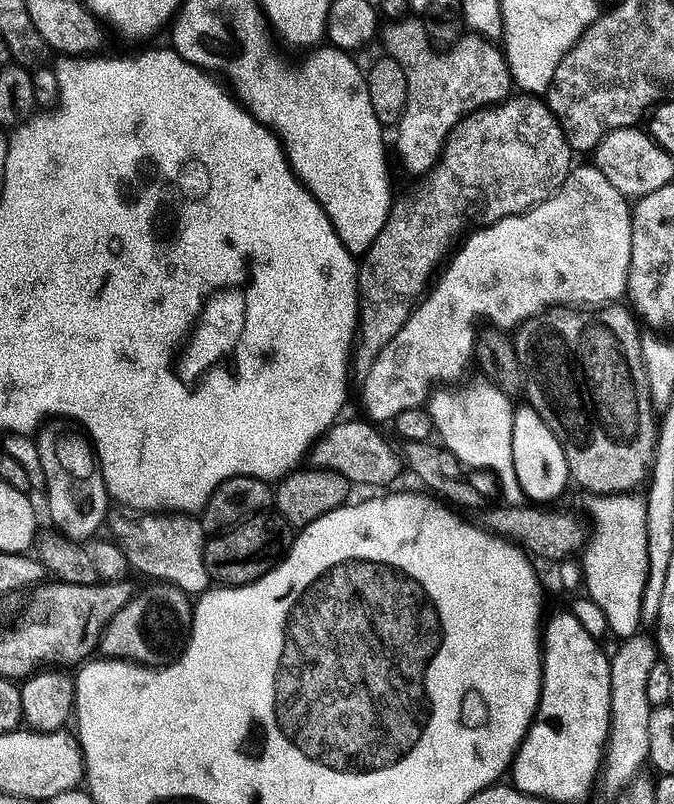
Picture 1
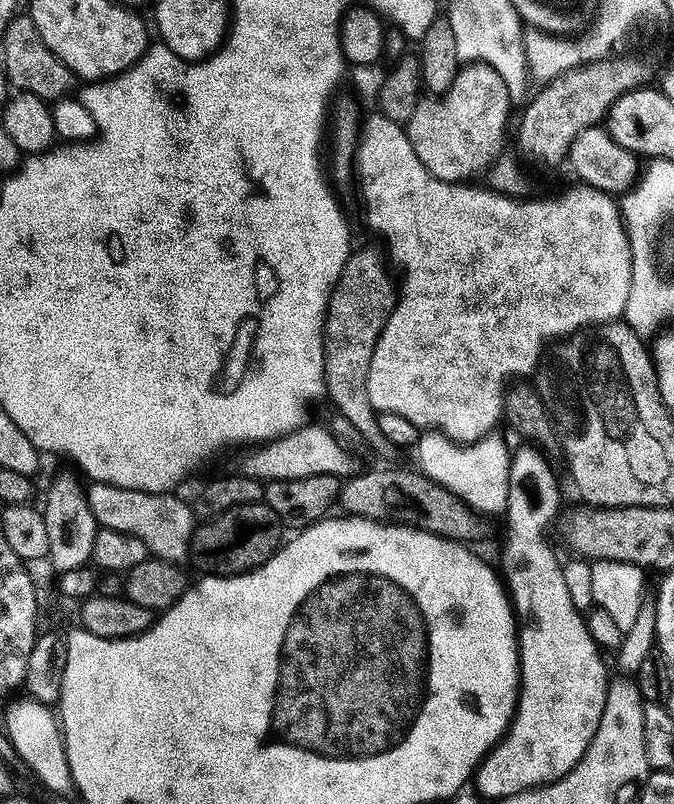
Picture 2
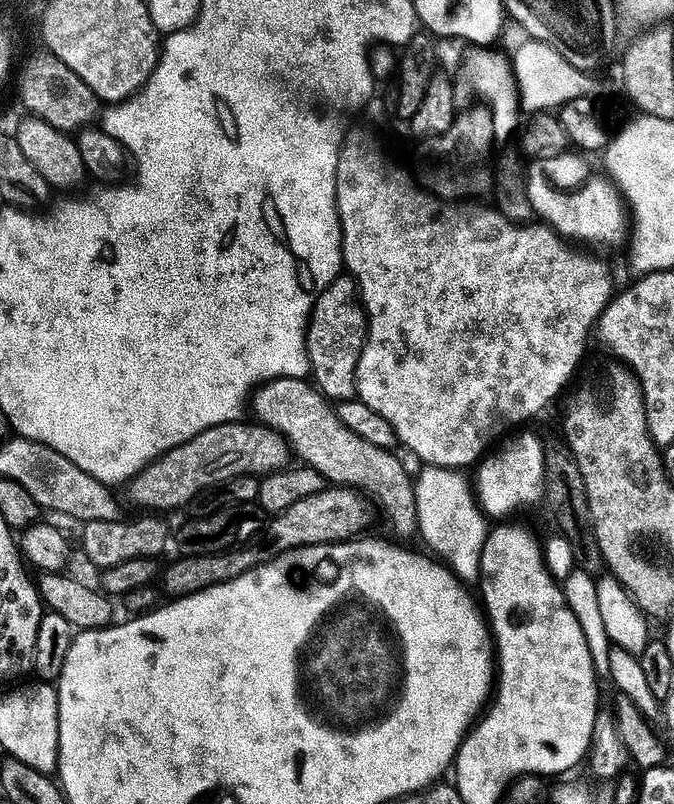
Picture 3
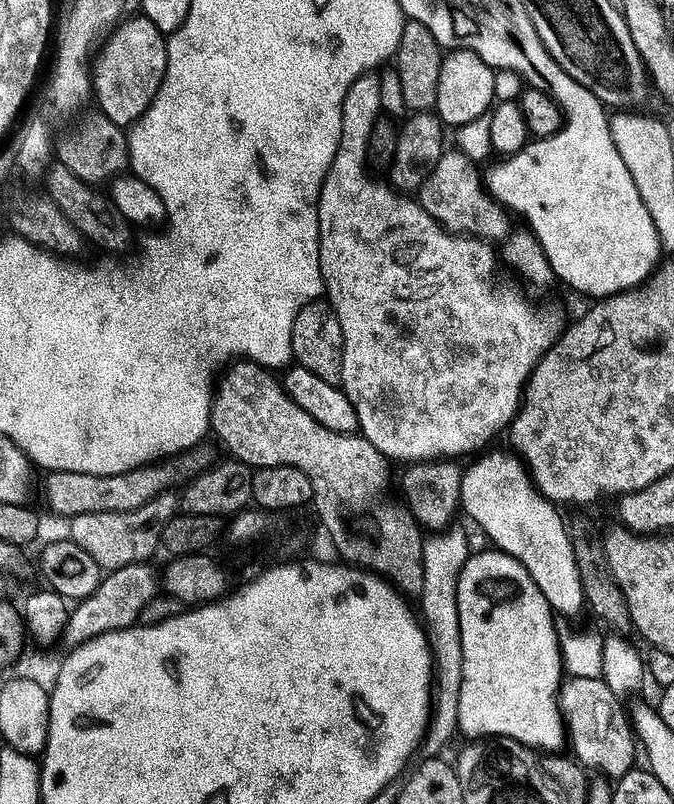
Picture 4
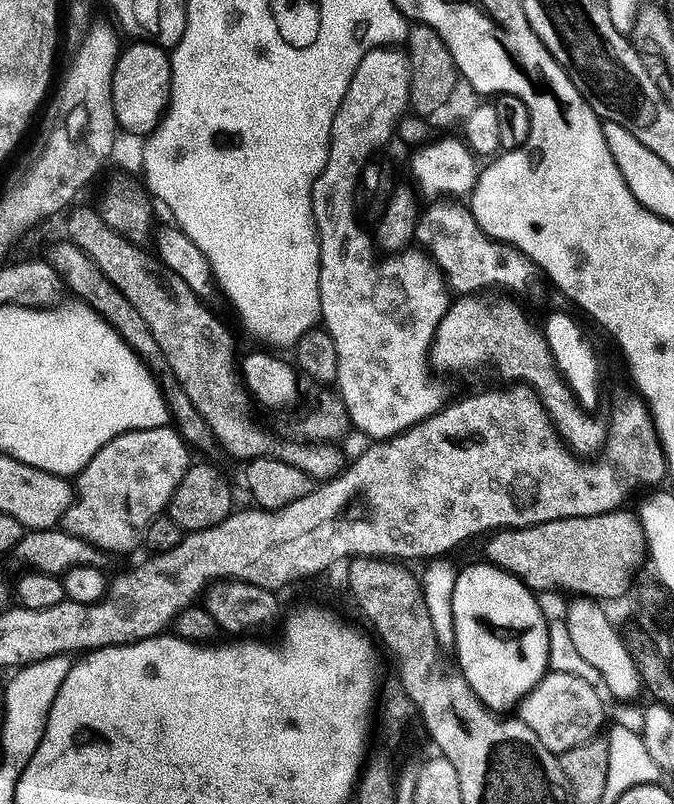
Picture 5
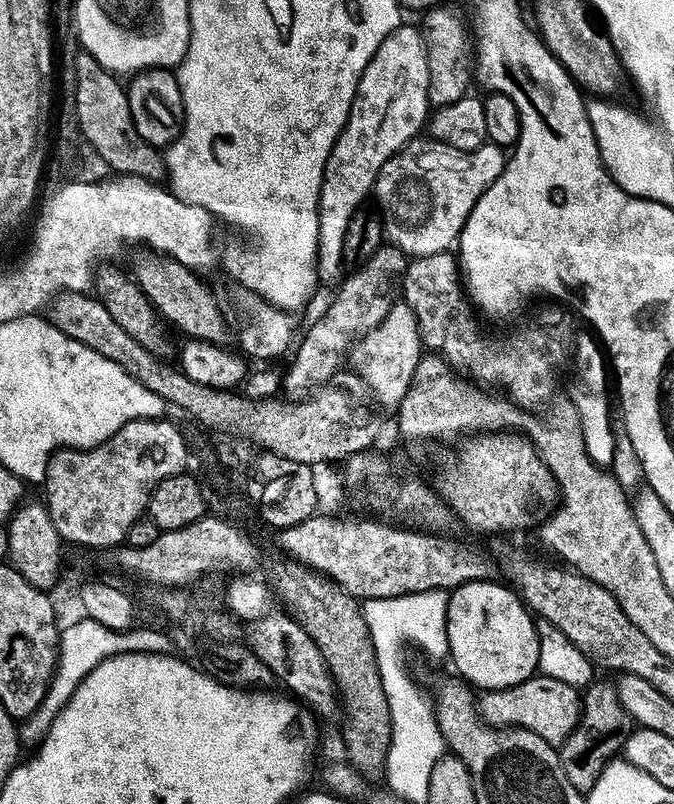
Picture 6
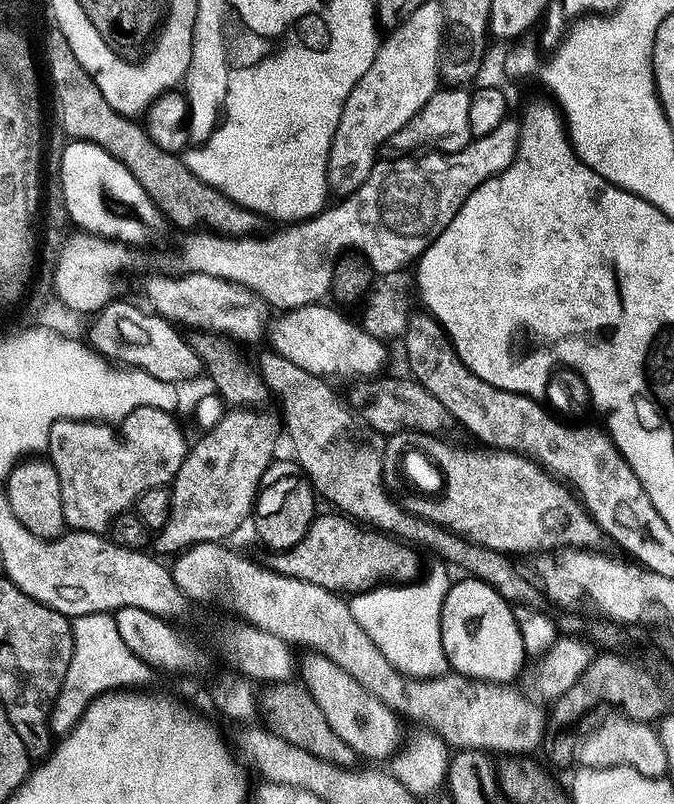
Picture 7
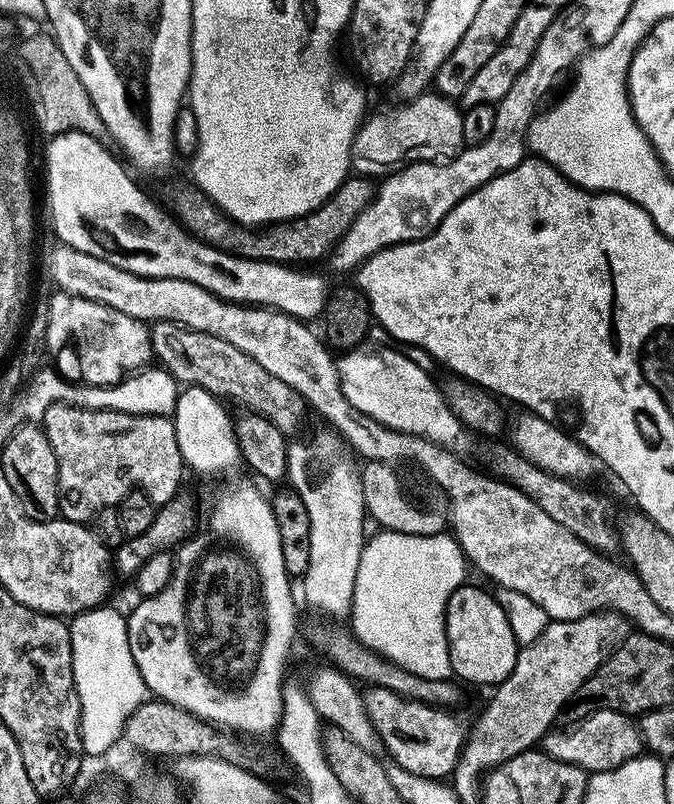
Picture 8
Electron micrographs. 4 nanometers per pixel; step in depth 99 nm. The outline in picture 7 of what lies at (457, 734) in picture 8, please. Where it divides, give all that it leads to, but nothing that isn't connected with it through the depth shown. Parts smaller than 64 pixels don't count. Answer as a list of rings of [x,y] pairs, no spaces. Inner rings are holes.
[[[308,654],[302,660],[302,676],[304,672],[303,685],[307,688],[311,696],[322,706],[322,714],[326,714],[326,722],[330,722],[330,727],[338,733],[338,738],[354,750],[357,757],[368,760],[391,761],[406,740],[406,733],[402,725],[401,717],[396,715],[390,706],[386,706],[362,682],[354,682],[342,666],[334,666],[330,658]]]

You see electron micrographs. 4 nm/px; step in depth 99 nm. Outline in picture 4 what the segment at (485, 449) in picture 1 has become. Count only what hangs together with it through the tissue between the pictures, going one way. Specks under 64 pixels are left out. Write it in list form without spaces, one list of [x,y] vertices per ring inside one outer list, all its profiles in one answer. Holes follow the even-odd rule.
[[[457,530],[436,534],[424,546],[424,600],[423,619],[430,629],[430,643],[434,653],[434,668],[438,673],[438,691],[434,696],[434,719],[424,738],[423,751],[436,758],[458,732],[458,702],[464,677],[464,655],[462,654],[462,630],[458,610],[458,584],[460,575],[470,555],[468,540]]]

